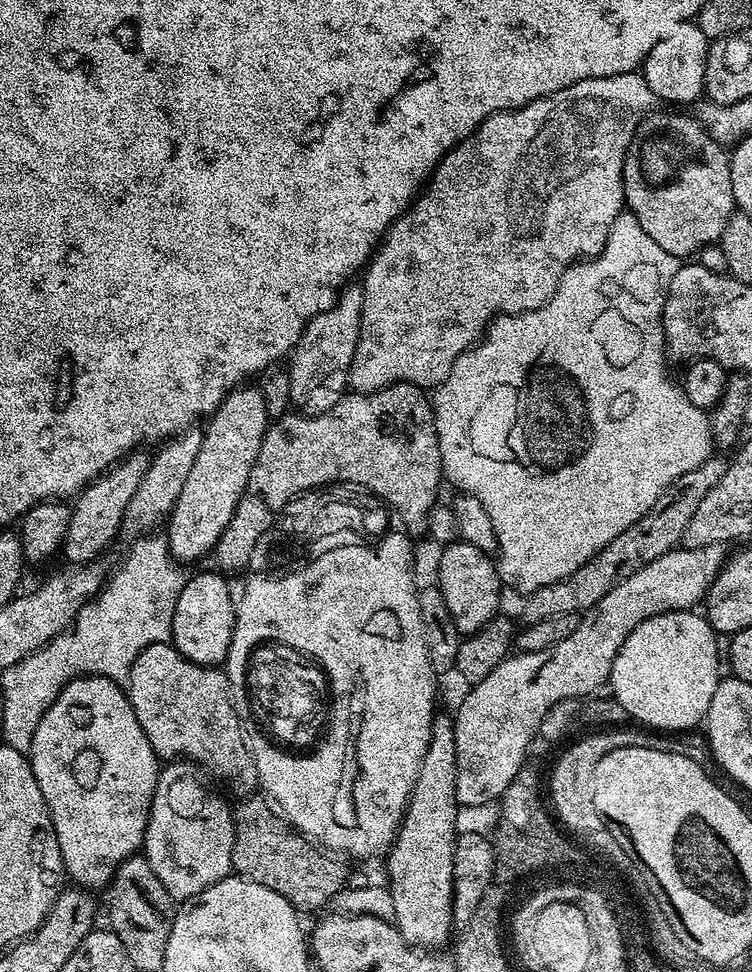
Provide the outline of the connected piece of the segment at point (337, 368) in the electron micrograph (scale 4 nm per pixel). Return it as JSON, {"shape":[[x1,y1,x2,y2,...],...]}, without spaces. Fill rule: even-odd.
{"shape":[[345,283,339,289,335,304,312,319,290,353,286,371,290,378,291,407,303,415,316,416,333,408,348,388,348,371,360,337,363,283],[289,363,289,364,288,364]]}

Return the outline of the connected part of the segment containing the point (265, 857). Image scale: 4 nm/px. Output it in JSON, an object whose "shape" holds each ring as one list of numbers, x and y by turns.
{"shape":[[253,794,237,804,240,805,235,805,234,808,236,833,232,851,232,872,249,882,258,882,258,886,266,886,266,890,274,890,274,894,282,894,282,898,286,898,286,902,290,902,290,906,294,906,301,914,316,912,326,906,328,908,335,896,349,883,348,868,344,865,347,863,321,850,307,836,296,831,263,795]]}

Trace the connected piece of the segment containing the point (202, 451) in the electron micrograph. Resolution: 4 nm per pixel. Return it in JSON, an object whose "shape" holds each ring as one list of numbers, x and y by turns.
{"shape":[[248,387,233,388,232,393,217,406,211,416,207,417,206,423,203,425,204,437,202,438,202,447,198,450,198,458,194,462,194,466,190,466,190,475,187,476,186,482,182,482,182,494,178,494,176,504,172,507,172,514,166,521,168,549,171,550,172,557,177,562,200,560,207,552,209,555,215,549,222,530,230,522,230,518,246,490,250,470,254,470,258,450,262,450,264,435,270,423,259,387]]}

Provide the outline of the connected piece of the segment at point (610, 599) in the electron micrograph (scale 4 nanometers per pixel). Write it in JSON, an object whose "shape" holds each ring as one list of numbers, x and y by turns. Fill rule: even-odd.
{"shape":[[711,544,710,546,702,546,701,548,685,548,677,546,671,552,662,554,662,558,654,558,654,562,650,562,650,566,642,566,642,570,638,570,638,574,630,574,630,578,626,578,626,582,618,582,618,586,614,586,614,590,610,590,610,594,606,594,606,598,602,598,587,612,580,617,580,625,578,630,574,630,574,634,570,634,570,638,562,638,562,642,558,642,553,648,546,650,538,650,537,652,517,651,510,654,498,666,494,666,494,670,490,670,490,674,486,674,486,678,482,678,477,684,471,685,464,696,464,701,460,704,460,709,454,712,456,729,454,730,454,738,456,739,456,753,458,754,458,774,456,775,456,799,460,804,466,806,478,806,485,804,491,800,499,801,503,792,510,786,510,782,514,782,514,778,518,774,518,770,529,759,528,747,532,744,532,739,537,739,540,731,540,723,542,718,546,718,546,714,550,711,559,700,569,700,570,698,591,697,600,687,609,683,612,675,612,667,614,666,614,658,618,658,618,650,626,642,626,638,630,638,630,634,642,622,646,622,652,616,657,616,663,612,686,612,697,607,696,603,703,601,707,597,710,586,714,582,714,578,724,567,726,563,726,548,723,544]]}

